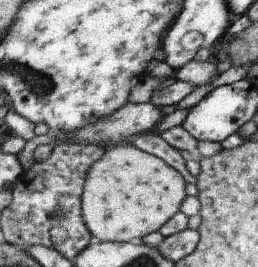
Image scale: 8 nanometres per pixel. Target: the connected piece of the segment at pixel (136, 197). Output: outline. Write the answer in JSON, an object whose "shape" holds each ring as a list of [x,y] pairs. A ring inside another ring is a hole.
{"shape":[[[126,140],[110,146],[88,173],[82,195],[85,224],[94,240],[139,242],[176,216],[187,197],[185,178],[165,160]]]}

